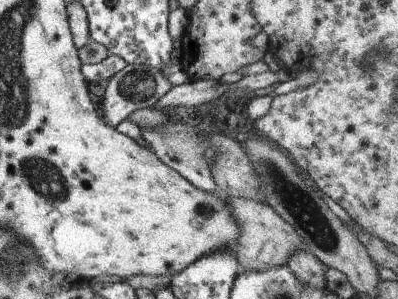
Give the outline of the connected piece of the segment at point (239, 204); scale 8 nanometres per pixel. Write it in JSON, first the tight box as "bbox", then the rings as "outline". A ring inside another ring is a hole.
{"bbox":[227,196,306,275],"outline":[[[227,196],[228,208],[232,210],[232,216],[240,228],[240,236],[233,246],[238,259],[238,275],[242,272],[266,272],[274,266],[286,266],[288,258],[296,250],[306,249],[304,240],[300,234],[286,222],[270,205],[267,203],[248,200],[235,196]]]}

